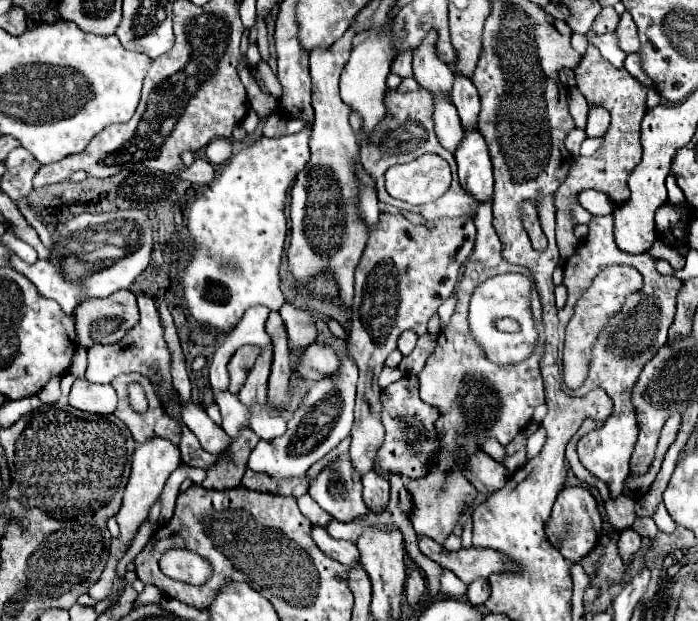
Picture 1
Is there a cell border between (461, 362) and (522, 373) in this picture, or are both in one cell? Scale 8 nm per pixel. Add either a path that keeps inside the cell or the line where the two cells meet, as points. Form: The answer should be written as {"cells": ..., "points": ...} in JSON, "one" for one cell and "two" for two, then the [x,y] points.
{"cells":"one","points":[[491,377]]}

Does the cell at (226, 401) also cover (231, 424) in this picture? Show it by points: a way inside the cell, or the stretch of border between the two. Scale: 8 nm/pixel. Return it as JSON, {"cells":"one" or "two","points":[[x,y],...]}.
{"cells":"one","points":[[232,417]]}

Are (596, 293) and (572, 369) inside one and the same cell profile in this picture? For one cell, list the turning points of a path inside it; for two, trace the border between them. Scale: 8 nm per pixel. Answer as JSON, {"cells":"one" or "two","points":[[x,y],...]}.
{"cells":"one","points":[[576,323]]}

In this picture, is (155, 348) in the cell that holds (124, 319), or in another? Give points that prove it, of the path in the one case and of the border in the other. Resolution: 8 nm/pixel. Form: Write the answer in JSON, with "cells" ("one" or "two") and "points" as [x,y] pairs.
{"cells":"two","points":[[87,349],[97,344],[120,342],[127,335],[127,332],[139,323],[140,312],[136,299],[137,292]]}

